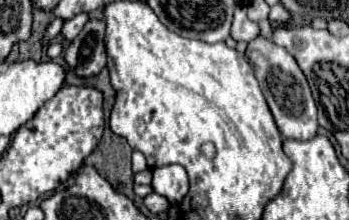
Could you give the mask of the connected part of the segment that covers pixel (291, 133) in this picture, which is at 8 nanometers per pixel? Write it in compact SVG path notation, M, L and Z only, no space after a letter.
M257 37L249 43L247 51L245 51L249 63L253 65L255 77L259 81L259 87L263 91L263 97L273 113L273 119L281 131L281 135L285 139L297 139L297 141L305 141L317 135L317 105L311 97L311 89L307 85L305 75L301 73L297 61L279 45L275 45L273 41L265 39L265 37Z

